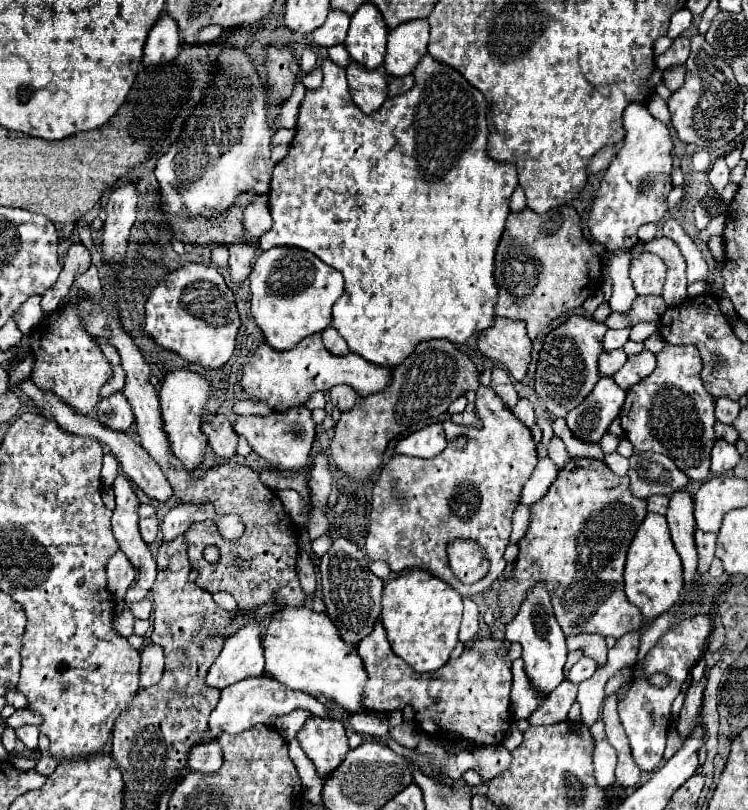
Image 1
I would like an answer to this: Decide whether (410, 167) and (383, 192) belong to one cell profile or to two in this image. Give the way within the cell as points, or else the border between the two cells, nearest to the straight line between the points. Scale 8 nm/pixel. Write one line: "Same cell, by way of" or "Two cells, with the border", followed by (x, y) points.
Same cell, by way of (393, 176)

